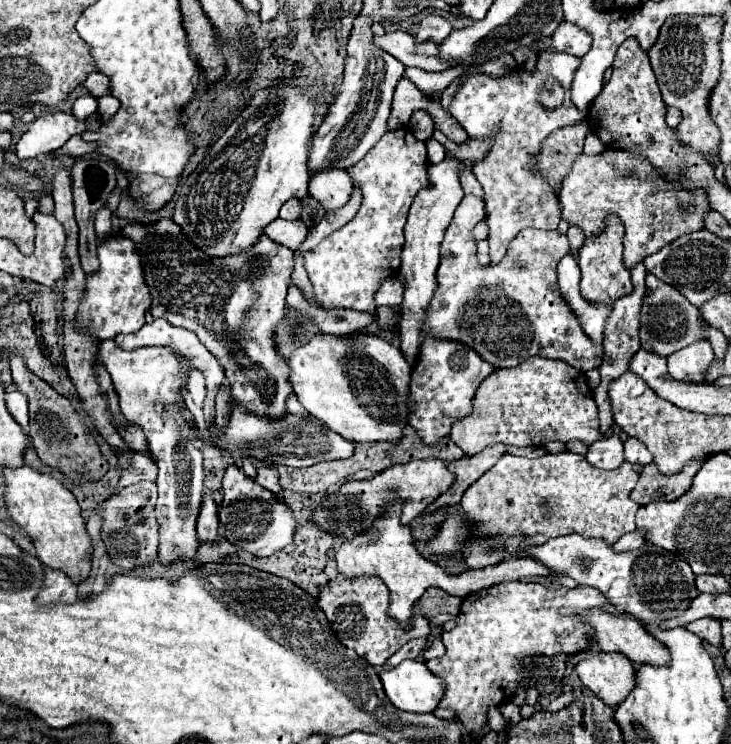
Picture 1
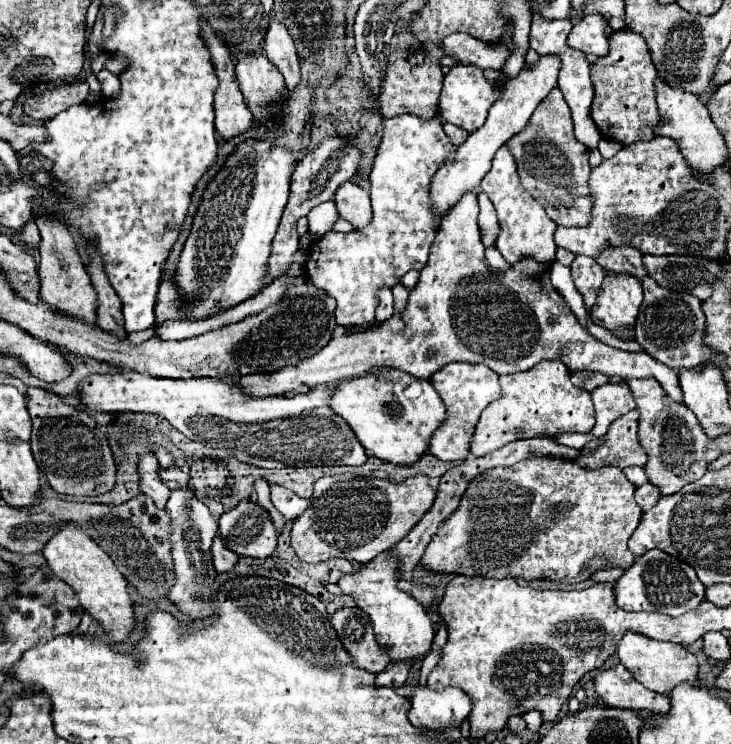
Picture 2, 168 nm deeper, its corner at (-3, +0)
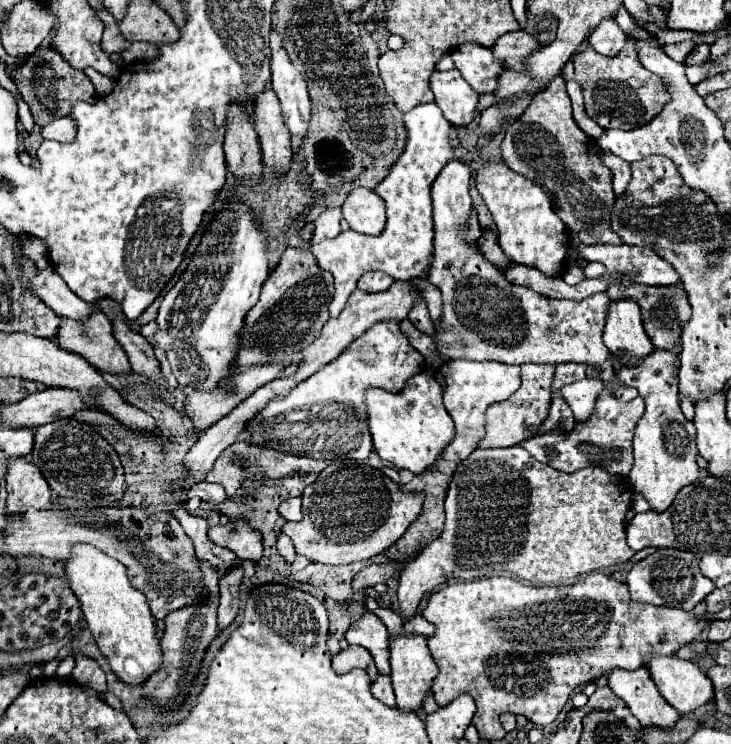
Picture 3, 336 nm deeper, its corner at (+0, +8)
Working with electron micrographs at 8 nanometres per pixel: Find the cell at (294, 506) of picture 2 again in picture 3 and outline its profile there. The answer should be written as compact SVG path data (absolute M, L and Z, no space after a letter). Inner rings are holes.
M289 498L285 502L281 502L279 506L279 514L285 518L285 520L303 520L303 514L301 514L301 498Z

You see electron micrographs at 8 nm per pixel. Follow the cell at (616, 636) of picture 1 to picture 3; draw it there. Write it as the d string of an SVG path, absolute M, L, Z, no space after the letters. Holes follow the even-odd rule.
M657 656L647 664L661 696L679 712L691 714L713 700L713 682L691 662L673 656Z

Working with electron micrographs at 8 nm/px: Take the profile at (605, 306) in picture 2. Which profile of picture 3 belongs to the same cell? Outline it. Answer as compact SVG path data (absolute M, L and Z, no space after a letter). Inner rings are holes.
M633 300L609 304L603 342L613 352L613 356L619 356L623 366L641 364L641 360L649 356L651 350L655 350L643 330L639 304Z

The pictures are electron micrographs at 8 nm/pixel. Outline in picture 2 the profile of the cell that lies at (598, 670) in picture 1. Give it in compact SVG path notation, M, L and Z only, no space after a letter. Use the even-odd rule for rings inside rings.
M622 664L598 672L594 678L594 690L608 706L614 708L648 712L668 712L670 708L666 694L648 690L644 684L634 680L634 676Z

